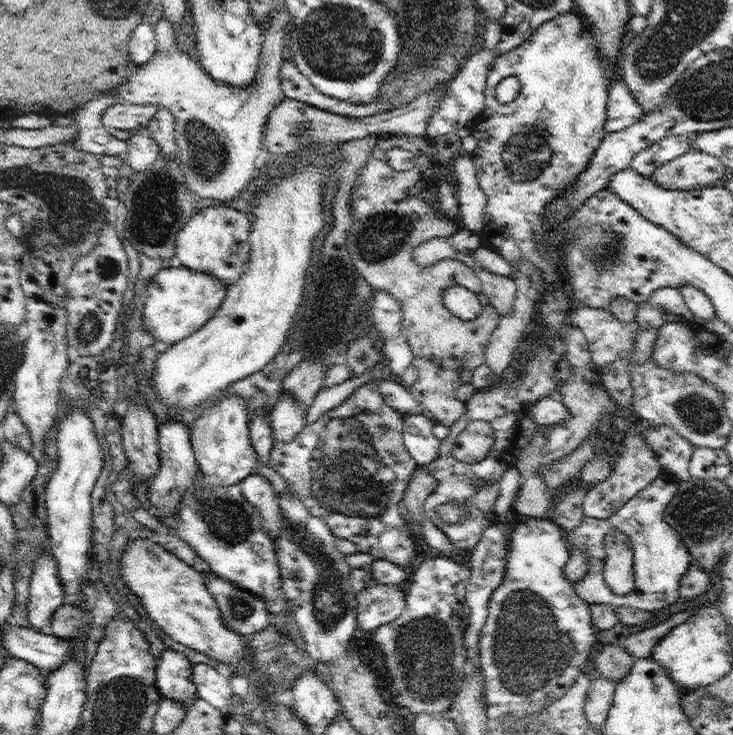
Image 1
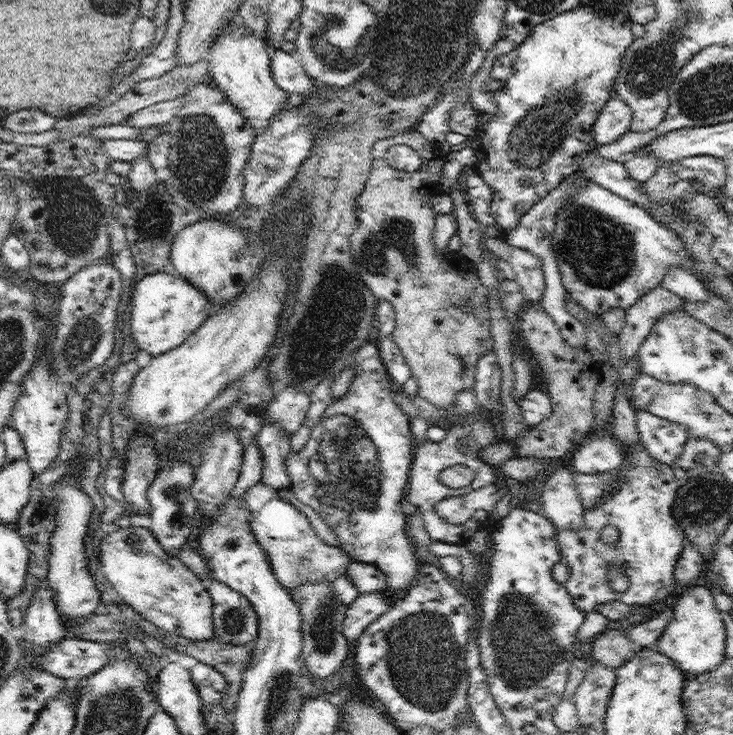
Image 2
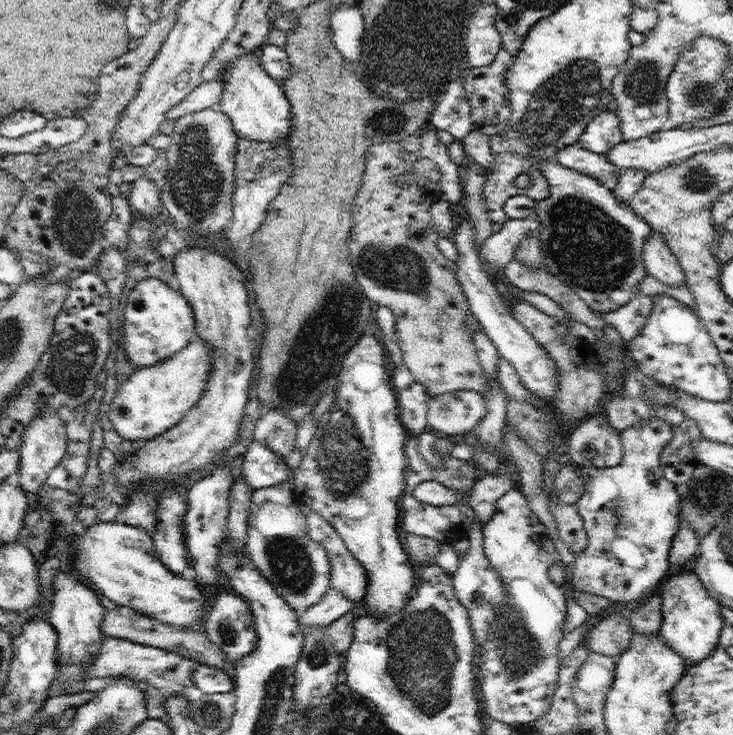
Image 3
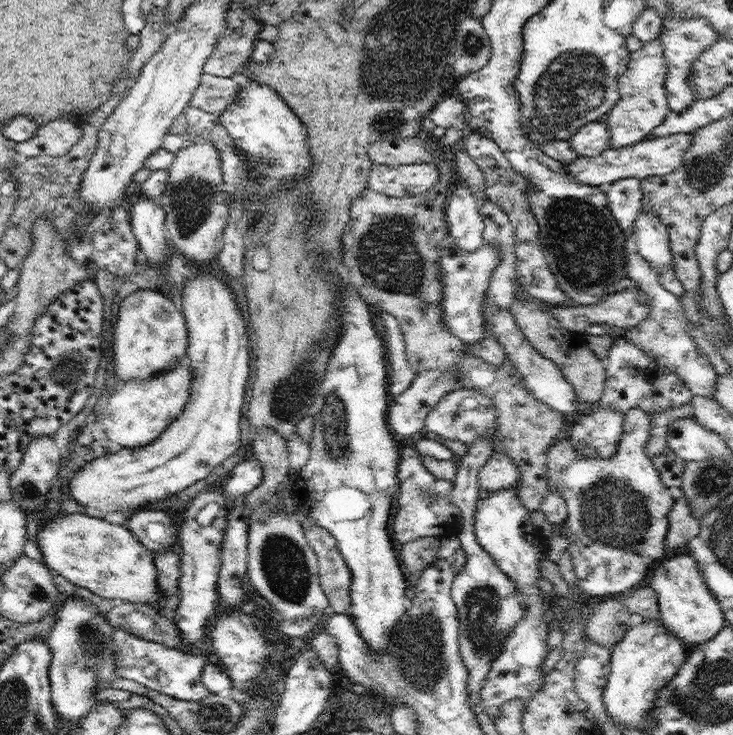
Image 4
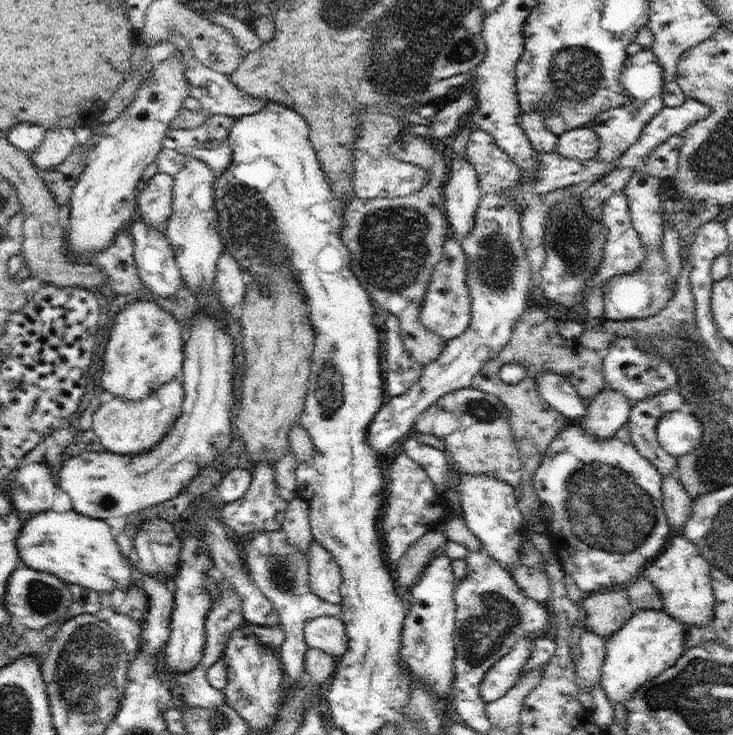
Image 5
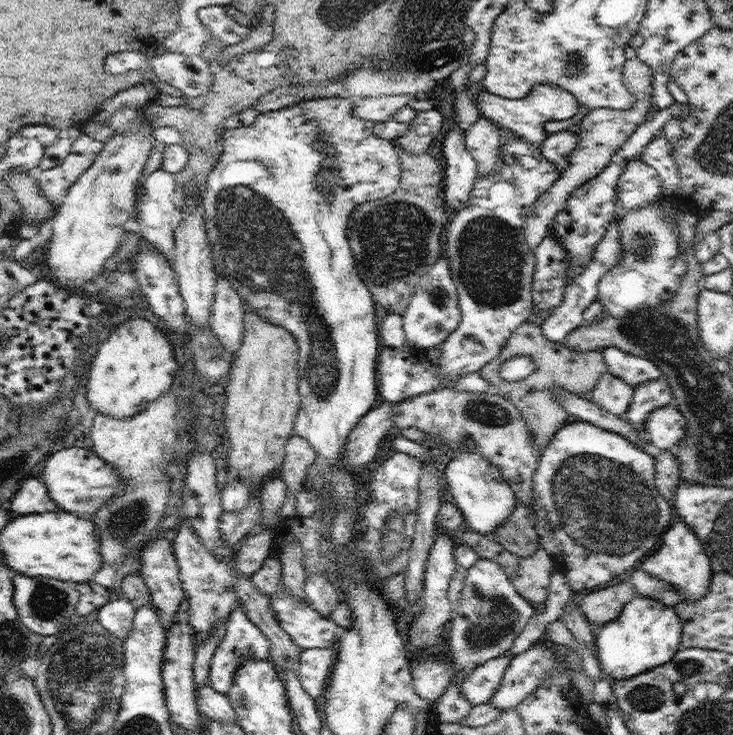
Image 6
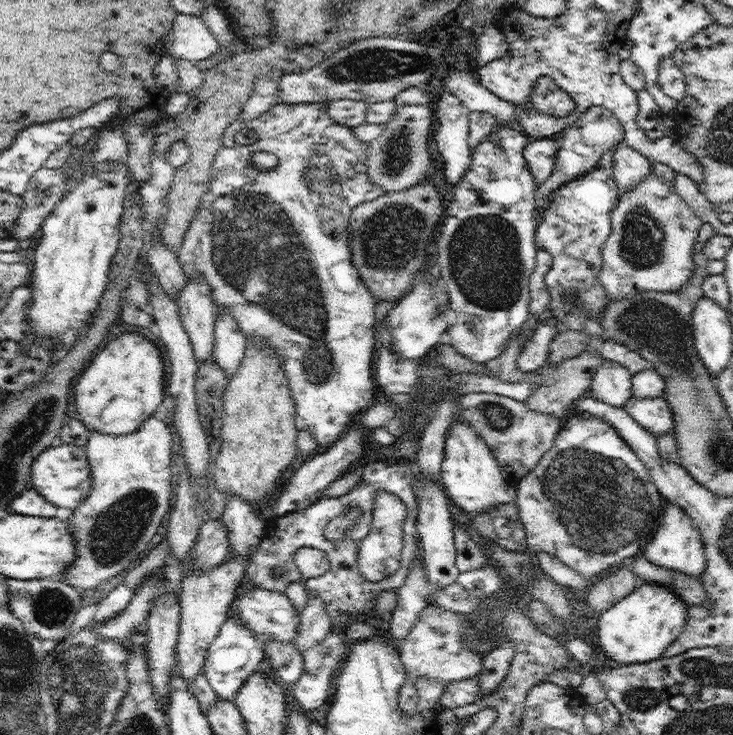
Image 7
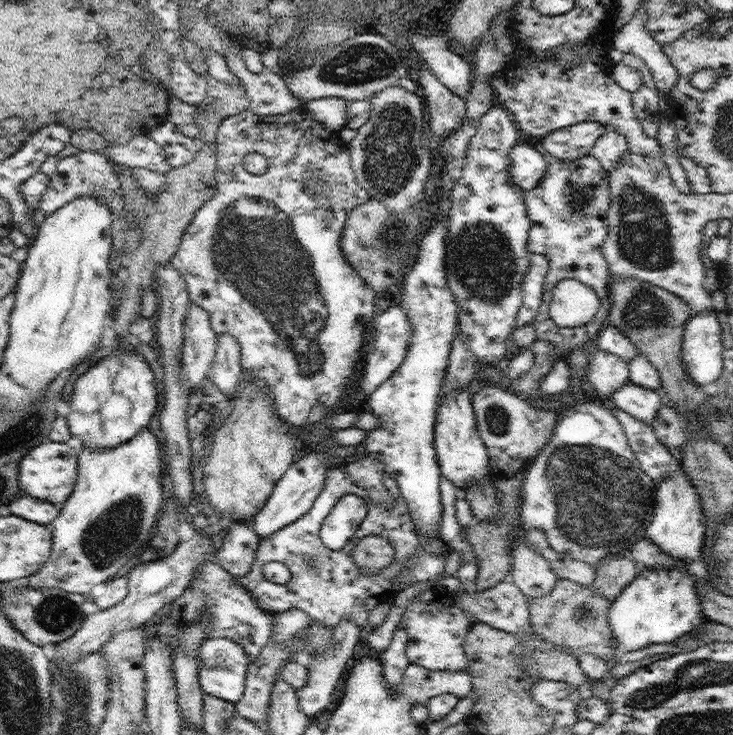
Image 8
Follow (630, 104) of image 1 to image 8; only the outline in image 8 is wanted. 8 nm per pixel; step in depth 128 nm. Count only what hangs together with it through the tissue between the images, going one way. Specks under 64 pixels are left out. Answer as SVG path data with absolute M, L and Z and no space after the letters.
M519 144L510 153L512 164L509 179L522 190L530 191L539 185L546 169L547 160L532 144Z

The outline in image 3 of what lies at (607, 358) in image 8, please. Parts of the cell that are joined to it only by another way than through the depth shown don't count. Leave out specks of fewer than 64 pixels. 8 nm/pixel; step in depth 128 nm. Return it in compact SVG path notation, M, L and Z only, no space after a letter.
M601 415L581 422L568 442L571 459L583 466L613 467L623 460L622 433Z

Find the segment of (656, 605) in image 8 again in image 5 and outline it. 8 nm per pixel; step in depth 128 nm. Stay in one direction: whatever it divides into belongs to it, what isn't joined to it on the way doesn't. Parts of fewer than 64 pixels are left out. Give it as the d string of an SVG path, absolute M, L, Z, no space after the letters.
M636 608L632 618L606 638L600 683L611 703L624 705L641 686L674 666L685 651L685 632L683 624L664 610Z

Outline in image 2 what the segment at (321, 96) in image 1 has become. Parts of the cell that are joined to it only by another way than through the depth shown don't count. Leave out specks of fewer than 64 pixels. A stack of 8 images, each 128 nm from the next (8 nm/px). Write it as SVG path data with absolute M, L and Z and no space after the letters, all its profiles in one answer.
M271 50L271 71L274 83L294 99L306 98L313 92L314 84L307 77L297 50L284 52Z

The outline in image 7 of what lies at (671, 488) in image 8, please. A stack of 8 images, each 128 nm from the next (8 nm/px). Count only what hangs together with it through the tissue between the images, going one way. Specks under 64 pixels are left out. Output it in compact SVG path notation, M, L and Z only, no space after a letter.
M669 501L665 503L662 518L659 520L651 541L644 548L644 555L652 564L691 574L696 578L701 578L706 570L707 559L700 529L681 506Z

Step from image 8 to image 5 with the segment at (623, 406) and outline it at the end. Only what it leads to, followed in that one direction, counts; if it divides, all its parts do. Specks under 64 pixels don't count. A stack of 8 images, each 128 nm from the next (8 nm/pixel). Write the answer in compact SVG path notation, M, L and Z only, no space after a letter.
M683 409L668 412L656 425L660 446L673 457L694 452L703 439L700 420Z

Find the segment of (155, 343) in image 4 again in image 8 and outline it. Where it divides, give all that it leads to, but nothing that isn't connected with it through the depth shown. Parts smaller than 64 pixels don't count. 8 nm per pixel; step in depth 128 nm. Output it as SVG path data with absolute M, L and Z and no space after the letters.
M119 348L111 356L97 362L74 384L70 414L66 420L77 448L114 448L128 442L144 430L156 412L156 380L154 372L136 349Z

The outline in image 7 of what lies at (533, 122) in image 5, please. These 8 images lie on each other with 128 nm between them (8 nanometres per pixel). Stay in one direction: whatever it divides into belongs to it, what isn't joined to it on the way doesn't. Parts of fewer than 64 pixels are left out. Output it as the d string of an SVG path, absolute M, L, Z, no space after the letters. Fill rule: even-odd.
M452 71L443 80L445 90L457 96L469 111L487 112L496 117L499 123L519 128L519 106L480 85L474 72ZM542 77L534 86L525 106L536 108L544 114L566 117L576 108L576 103L570 94L558 88L550 78Z

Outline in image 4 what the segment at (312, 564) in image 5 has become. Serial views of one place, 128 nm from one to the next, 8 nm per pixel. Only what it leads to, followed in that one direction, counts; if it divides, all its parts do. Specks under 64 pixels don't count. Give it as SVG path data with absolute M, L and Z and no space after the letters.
M310 516L303 522L305 538L318 560L321 587L328 597L332 613L347 613L351 607L352 574L339 554L337 540Z

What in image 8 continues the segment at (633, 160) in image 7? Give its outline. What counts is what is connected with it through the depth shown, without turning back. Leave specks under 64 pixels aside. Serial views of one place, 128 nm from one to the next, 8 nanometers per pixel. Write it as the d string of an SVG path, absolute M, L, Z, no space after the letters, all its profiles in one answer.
M603 124L605 133L600 140L595 142L590 155L595 156L603 166L604 170L614 170L619 166L619 162L623 160L623 156L627 156L629 146L625 136L618 132L611 124Z

